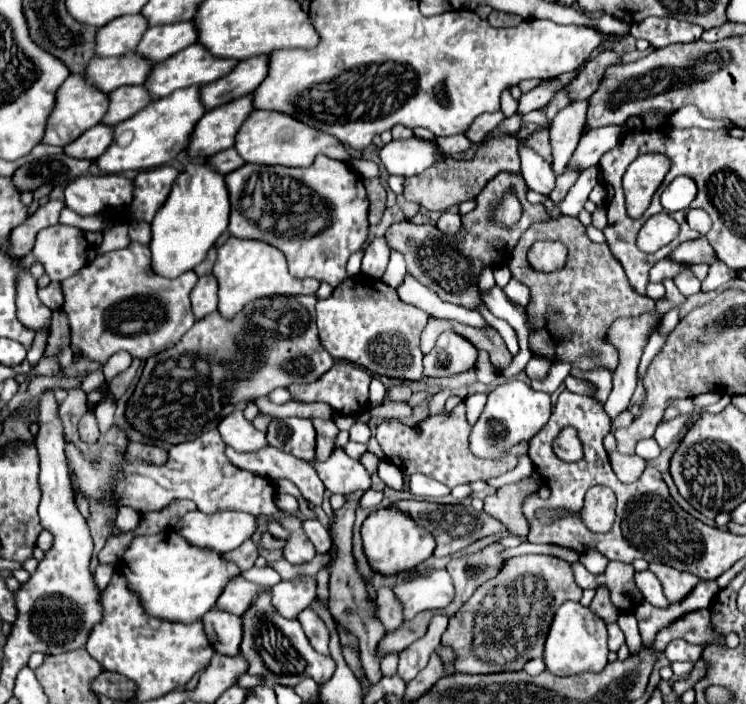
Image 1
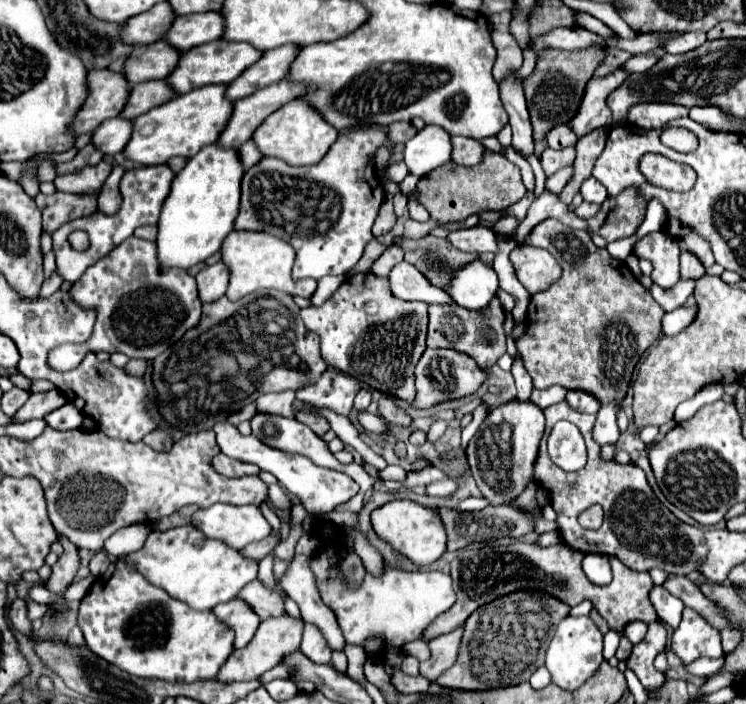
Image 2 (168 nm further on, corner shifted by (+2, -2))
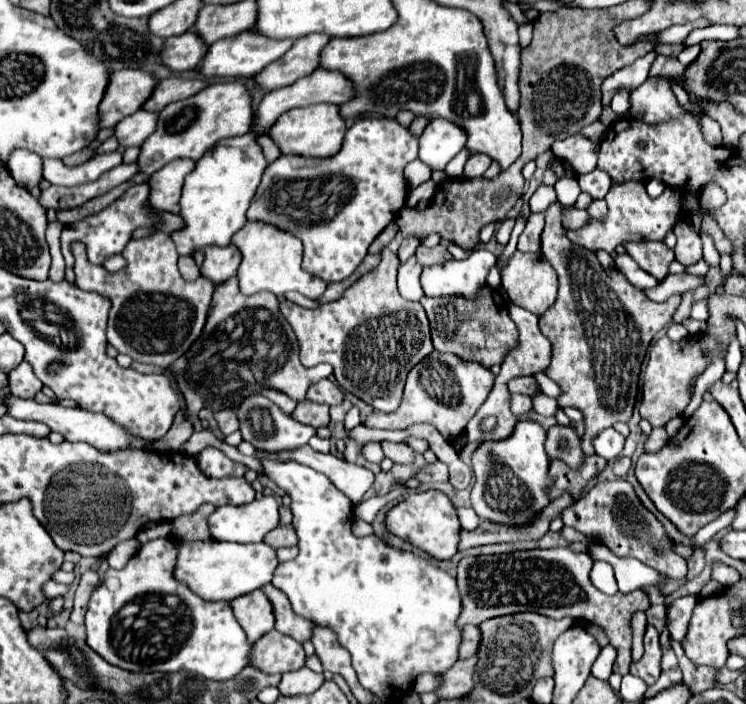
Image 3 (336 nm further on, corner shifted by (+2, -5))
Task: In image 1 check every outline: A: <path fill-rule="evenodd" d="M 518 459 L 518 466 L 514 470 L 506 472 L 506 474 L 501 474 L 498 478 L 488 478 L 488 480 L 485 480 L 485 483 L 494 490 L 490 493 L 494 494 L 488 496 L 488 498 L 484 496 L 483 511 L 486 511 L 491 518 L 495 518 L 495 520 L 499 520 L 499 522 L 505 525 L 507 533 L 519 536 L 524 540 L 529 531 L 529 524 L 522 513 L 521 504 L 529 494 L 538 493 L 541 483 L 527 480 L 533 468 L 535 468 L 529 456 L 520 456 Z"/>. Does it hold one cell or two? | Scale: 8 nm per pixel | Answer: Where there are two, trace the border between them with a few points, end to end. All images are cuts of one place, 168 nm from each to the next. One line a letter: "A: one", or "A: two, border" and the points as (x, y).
A: two, border (526, 479), (521, 478), (512, 483), (506, 483), (494, 490)

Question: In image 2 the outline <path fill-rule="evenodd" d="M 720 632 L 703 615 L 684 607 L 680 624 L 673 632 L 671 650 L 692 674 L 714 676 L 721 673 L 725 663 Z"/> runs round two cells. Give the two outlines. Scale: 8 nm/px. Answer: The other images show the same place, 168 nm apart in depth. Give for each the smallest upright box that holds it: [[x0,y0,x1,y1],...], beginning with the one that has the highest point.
[[671,607,726,665],[687,656,725,677]]

